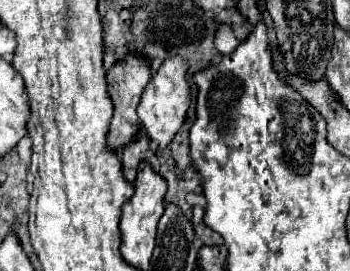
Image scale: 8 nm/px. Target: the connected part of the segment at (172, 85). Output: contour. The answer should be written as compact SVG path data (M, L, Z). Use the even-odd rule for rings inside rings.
M182 58L166 60L158 68L156 76L152 76L152 80L146 86L146 90L142 94L142 100L138 104L138 116L142 120L142 130L144 130L146 138L150 138L160 150L164 150L172 142L172 138L180 130L180 126L184 122L184 116L186 116L186 110L190 106L190 86L184 80L186 70L188 70L186 66L188 64Z

